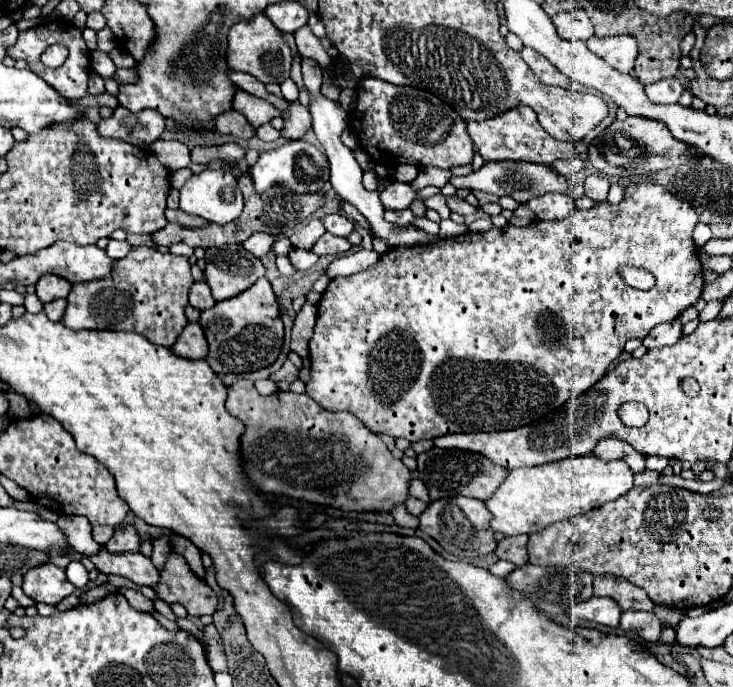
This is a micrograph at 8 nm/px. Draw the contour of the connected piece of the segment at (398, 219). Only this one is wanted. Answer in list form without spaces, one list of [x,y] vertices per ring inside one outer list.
[[[407,208],[407,210],[399,210],[399,212],[393,212],[393,210],[385,210],[385,220],[387,222],[393,222],[393,224],[411,224],[413,222],[413,212]]]

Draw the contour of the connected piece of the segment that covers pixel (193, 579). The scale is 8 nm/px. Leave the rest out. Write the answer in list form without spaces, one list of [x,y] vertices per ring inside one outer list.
[[[169,554],[167,564],[161,570],[161,582],[153,590],[167,604],[183,604],[193,618],[213,614],[217,608],[213,590],[191,572],[185,558],[179,554]]]

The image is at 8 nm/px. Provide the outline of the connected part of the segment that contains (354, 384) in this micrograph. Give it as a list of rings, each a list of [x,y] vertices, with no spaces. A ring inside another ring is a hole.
[[[631,184],[625,188],[623,200],[619,204],[599,202],[591,210],[575,208],[573,214],[565,220],[555,222],[533,222],[529,226],[503,226],[493,228],[483,234],[463,234],[457,238],[439,240],[437,244],[425,248],[393,248],[387,250],[381,260],[353,276],[347,278],[333,278],[329,288],[325,290],[321,302],[317,304],[317,324],[313,338],[309,342],[309,360],[311,360],[311,374],[309,382],[305,384],[305,394],[311,396],[321,408],[331,412],[349,412],[357,416],[371,432],[375,434],[389,434],[393,438],[407,438],[409,442],[417,442],[423,438],[437,438],[445,434],[457,432],[493,432],[493,430],[511,430],[541,416],[549,414],[551,410],[563,406],[577,394],[591,388],[597,380],[603,378],[609,364],[623,352],[623,346],[631,338],[643,340],[651,328],[657,324],[675,320],[685,308],[693,306],[703,290],[703,266],[699,260],[697,246],[693,242],[693,230],[697,226],[697,214],[691,204],[673,196],[665,186],[657,184]],[[621,264],[637,266],[651,272],[657,284],[643,292],[629,288],[617,274]]]

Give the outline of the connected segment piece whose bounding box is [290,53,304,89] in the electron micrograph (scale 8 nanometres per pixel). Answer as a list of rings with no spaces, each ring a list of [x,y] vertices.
[[[297,53],[293,59],[290,77],[297,84],[299,89],[303,88],[303,78],[301,73],[301,56]]]

